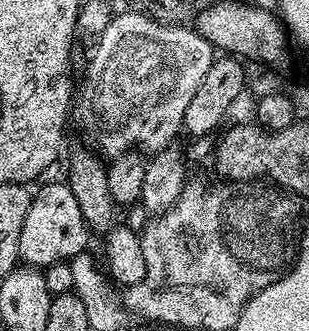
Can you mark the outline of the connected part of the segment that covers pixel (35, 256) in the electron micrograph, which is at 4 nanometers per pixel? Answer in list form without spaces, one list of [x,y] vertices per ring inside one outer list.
[[[65,183],[47,185],[31,199],[31,206],[25,215],[19,240],[19,256],[28,266],[48,267],[59,262],[70,262],[71,258],[88,248],[89,230],[87,221],[77,207],[73,191]]]

